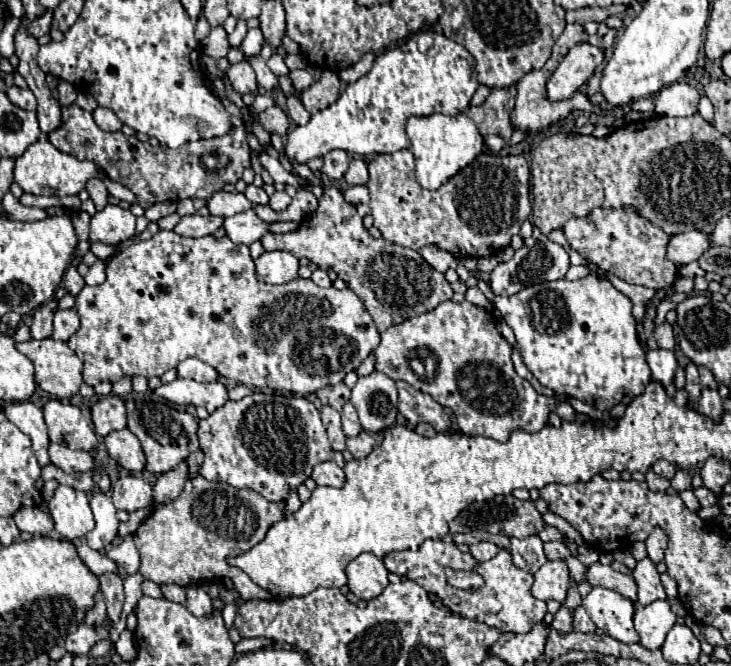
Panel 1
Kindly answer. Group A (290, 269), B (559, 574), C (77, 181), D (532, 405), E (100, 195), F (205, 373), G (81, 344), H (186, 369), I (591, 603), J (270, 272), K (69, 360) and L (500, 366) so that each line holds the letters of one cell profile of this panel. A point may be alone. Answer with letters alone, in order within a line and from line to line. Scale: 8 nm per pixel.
A J
B
C
D L
E
F H
G
I
K

